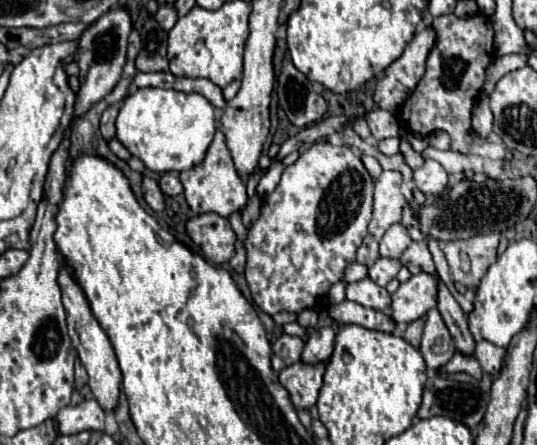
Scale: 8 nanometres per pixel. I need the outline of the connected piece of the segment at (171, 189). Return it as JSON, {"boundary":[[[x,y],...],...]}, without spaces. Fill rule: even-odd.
{"boundary":[[[164,173],[158,179],[158,185],[160,185],[160,189],[162,189],[162,193],[166,197],[174,197],[174,195],[180,195],[182,193],[182,183],[178,181],[178,175],[176,173]]]}

